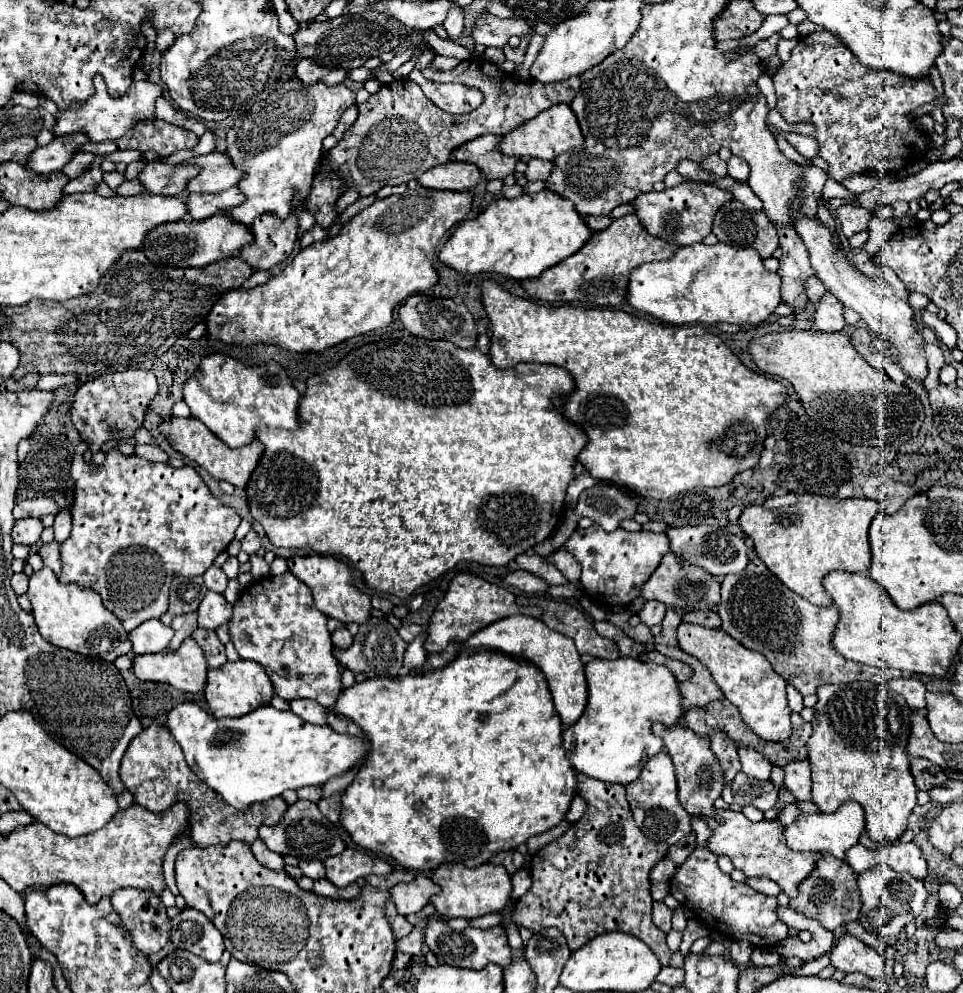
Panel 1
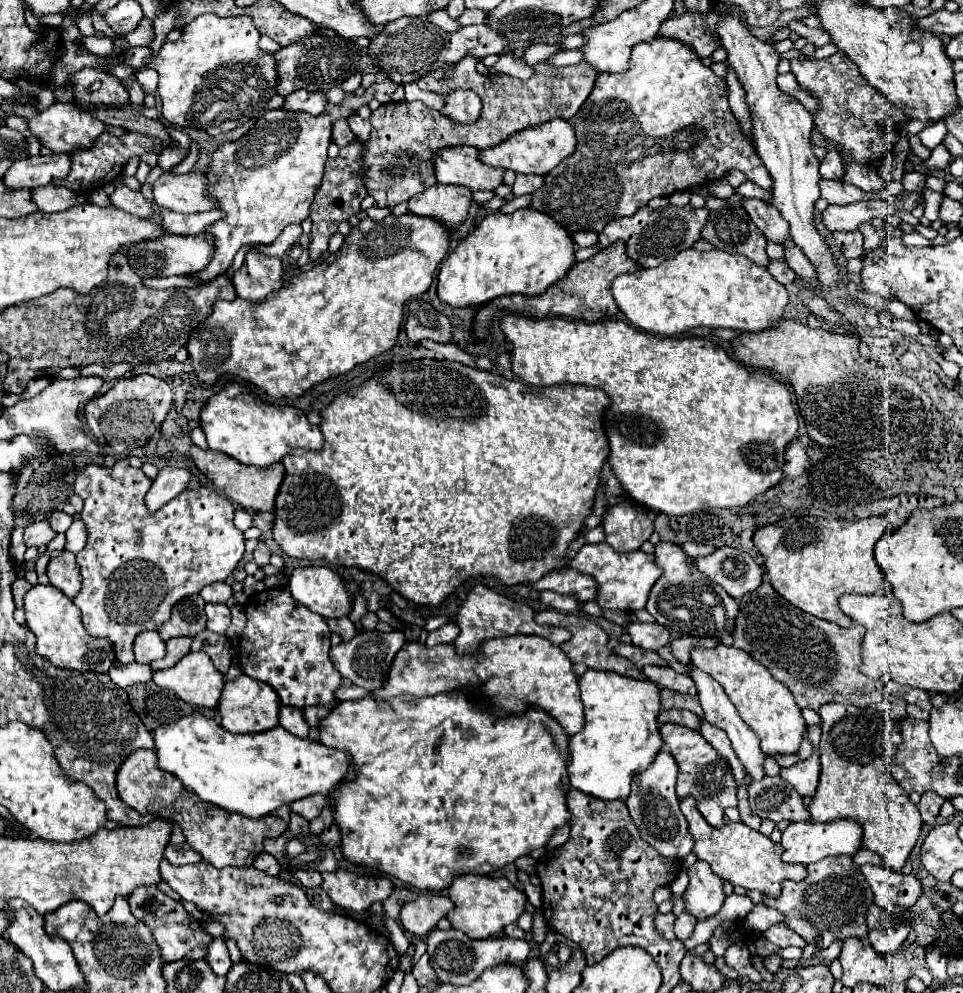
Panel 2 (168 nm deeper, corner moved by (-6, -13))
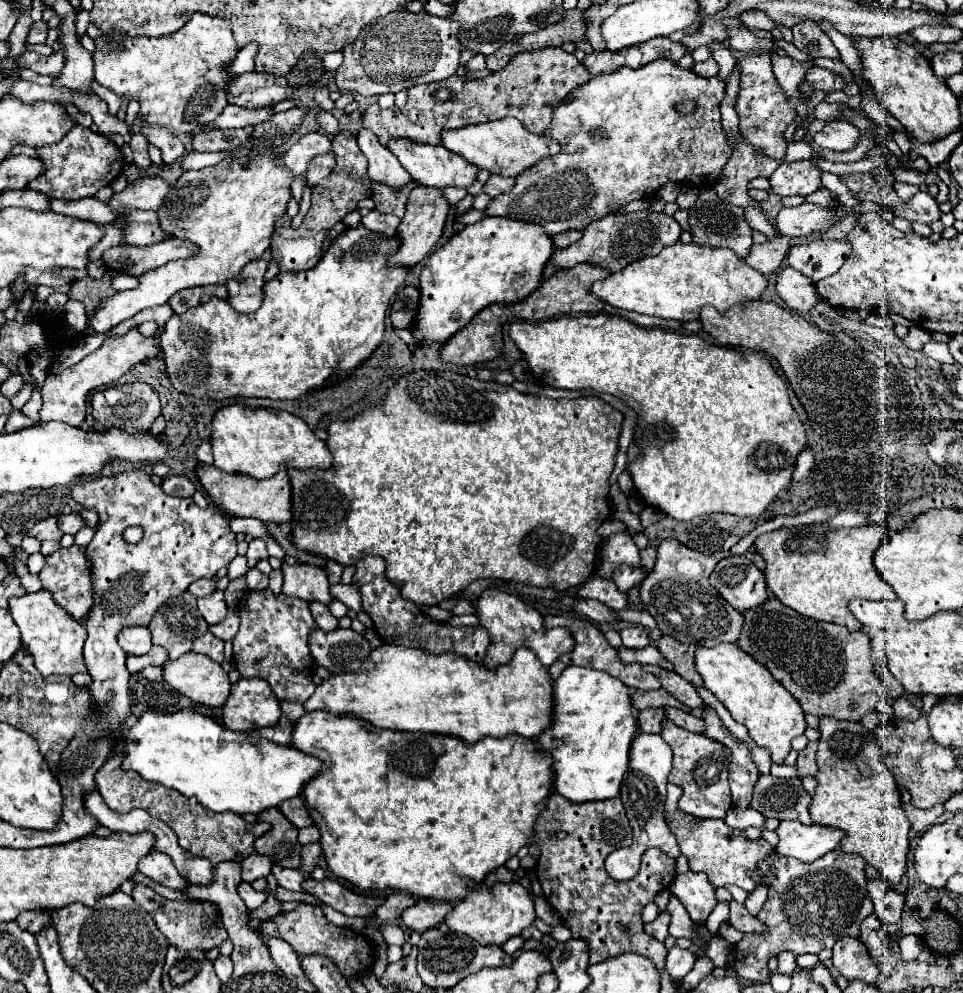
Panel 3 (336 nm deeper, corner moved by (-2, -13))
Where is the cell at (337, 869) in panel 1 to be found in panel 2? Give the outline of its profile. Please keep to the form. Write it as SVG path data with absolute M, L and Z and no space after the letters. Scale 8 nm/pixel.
M337 869L333 873L323 873L321 887L327 891L327 895L335 905L355 913L363 913L373 903L385 901L393 891L391 881L385 877L373 879L343 869Z

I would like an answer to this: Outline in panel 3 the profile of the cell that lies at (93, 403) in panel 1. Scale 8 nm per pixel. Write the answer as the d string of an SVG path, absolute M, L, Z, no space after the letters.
M141 381L115 385L115 387L97 391L91 399L91 407L93 407L93 419L97 423L101 423L105 429L107 427L123 427L123 431L129 431L129 433L147 431L153 425L153 421L161 415L159 393L151 385L141 383Z

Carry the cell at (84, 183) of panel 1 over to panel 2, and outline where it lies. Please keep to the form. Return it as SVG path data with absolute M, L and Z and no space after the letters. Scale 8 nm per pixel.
M47 185L47 187L31 189L31 201L43 213L57 213L57 211L65 211L69 207L85 203L87 197L83 193L75 193L75 191L69 191L63 187Z

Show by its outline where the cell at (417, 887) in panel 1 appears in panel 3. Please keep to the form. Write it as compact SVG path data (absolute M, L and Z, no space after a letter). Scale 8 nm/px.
M419 899L415 905L407 907L407 911L403 911L401 915L401 923L405 929L423 933L427 929L437 927L439 923L443 923L445 915L451 911L451 905L447 901L425 901Z

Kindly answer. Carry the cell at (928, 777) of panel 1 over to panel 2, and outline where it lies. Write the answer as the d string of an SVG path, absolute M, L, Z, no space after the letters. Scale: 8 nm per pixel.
M927 793L927 795L921 797L921 801L919 801L919 813L921 813L923 823L931 825L935 821L935 817L939 815L939 809L941 809L943 801L945 799L939 799L939 795L931 795L931 793Z

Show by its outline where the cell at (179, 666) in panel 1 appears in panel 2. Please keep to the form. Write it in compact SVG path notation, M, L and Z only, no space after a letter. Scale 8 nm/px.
M187 653L177 665L153 673L153 681L175 691L183 701L193 707L217 707L225 679L219 675L209 655Z

